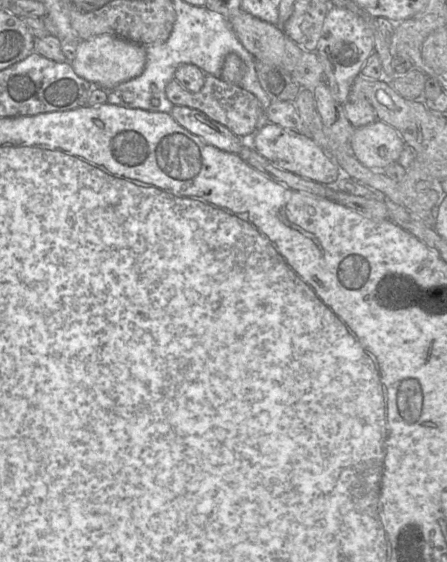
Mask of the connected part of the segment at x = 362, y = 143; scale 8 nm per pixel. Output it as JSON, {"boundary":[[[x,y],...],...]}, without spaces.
{"boundary":[[[376,120],[354,130],[350,151],[365,167],[382,171],[398,161],[404,145],[402,137],[394,128]]]}

